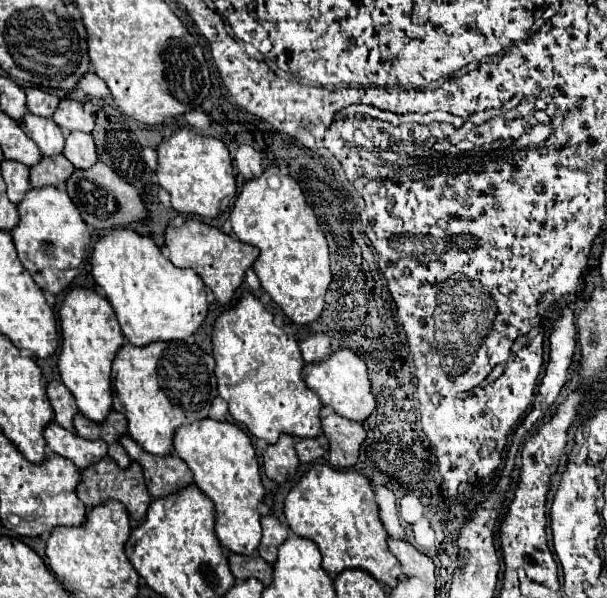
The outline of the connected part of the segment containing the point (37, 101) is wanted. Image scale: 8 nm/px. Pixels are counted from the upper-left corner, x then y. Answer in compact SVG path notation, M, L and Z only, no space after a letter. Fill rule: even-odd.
M25 88L25 94L27 94L27 110L37 114L37 116L45 116L45 118L51 118L55 108L57 108L57 102L59 98L53 96L53 94L47 94L39 88Z

